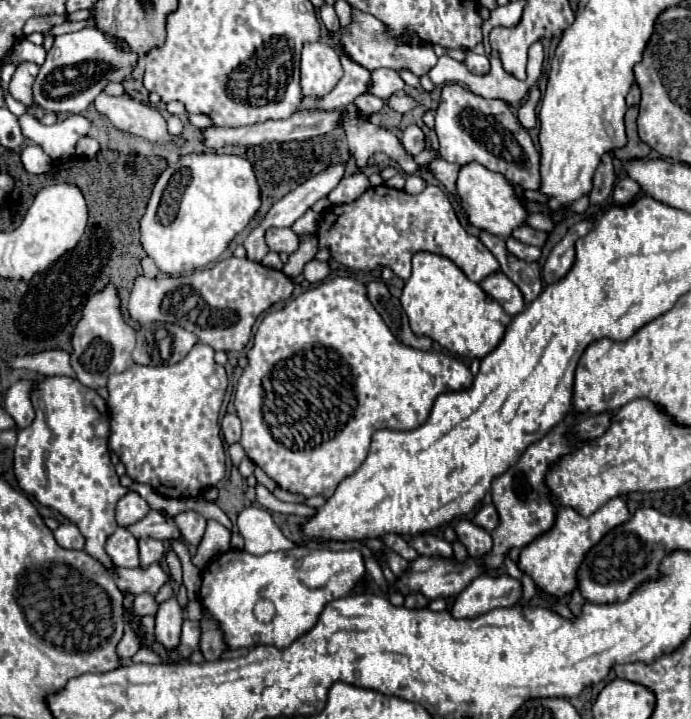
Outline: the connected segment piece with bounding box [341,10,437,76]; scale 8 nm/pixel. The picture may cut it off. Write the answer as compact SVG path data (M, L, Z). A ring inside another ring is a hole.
M353 10L349 30L341 28L341 44L343 44L345 52L355 62L365 66L367 70L377 70L377 68L385 66L385 68L393 68L393 70L409 70L415 76L423 76L437 62L437 56L433 54L431 44L423 44L419 38L407 38L407 36L397 40L385 32L383 22L379 22L371 14L363 14L359 10Z

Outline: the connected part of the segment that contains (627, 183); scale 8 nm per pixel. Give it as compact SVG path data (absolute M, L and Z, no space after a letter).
M623 178L617 182L617 186L613 190L613 200L615 200L615 204L621 204L621 206L629 204L639 194L639 190L641 190L641 186L635 180Z

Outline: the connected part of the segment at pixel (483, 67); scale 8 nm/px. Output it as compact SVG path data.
M473 52L467 54L465 64L467 64L469 70L473 70L473 72L477 72L477 74L485 74L485 72L489 70L489 60L487 60L487 56L479 56L479 54L473 54Z

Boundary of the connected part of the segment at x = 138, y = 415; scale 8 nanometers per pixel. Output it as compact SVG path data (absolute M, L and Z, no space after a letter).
M197 342L191 352L173 366L141 366L133 364L121 374L107 380L109 406L109 450L115 452L127 468L127 476L135 482L149 484L165 498L197 498L205 488L213 488L225 476L225 448L221 442L219 410L227 390L225 368L213 360L213 348Z

